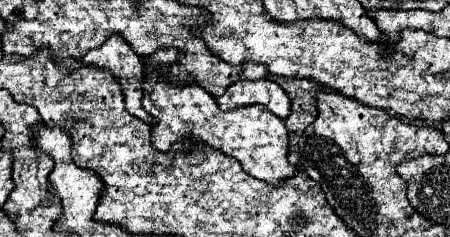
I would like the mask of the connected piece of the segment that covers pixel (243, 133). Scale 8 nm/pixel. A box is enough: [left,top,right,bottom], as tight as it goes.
[143,48,295,184]

